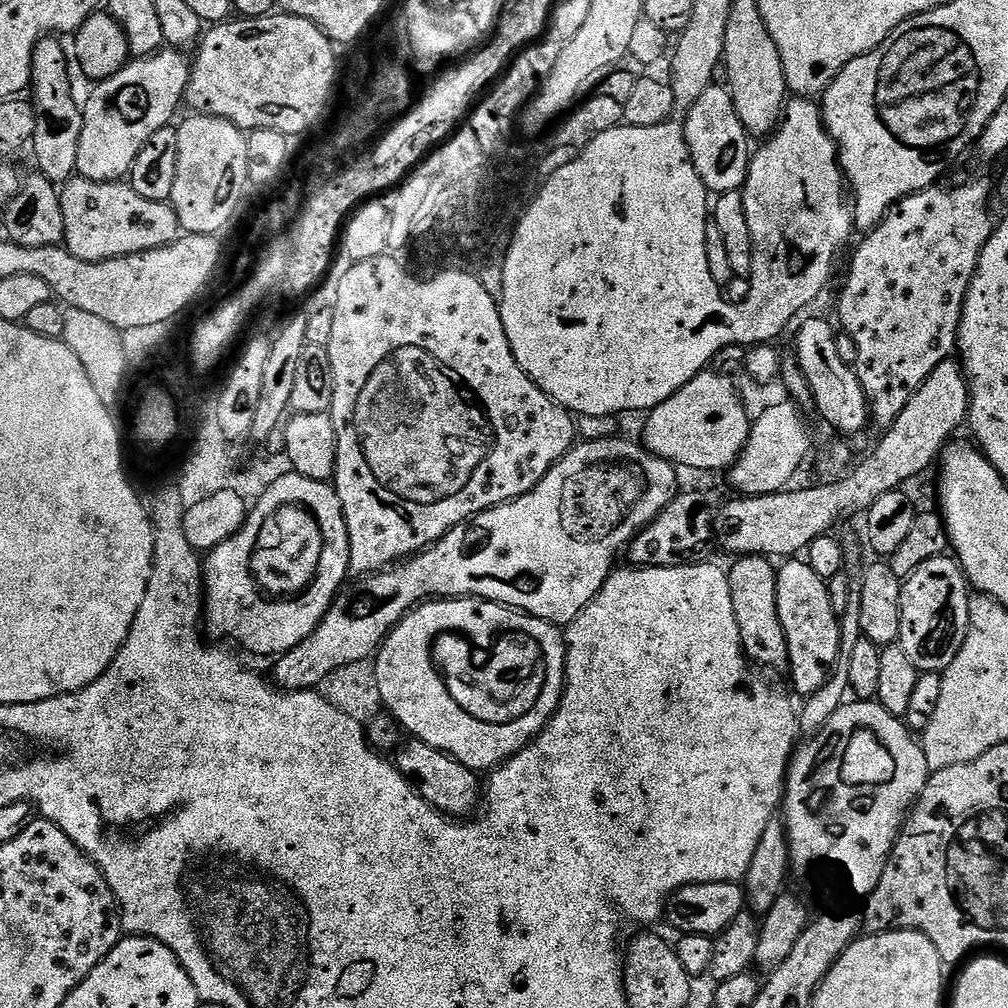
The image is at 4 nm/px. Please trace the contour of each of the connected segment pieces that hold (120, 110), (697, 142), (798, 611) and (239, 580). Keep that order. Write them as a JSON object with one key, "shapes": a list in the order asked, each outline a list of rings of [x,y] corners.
{"shapes":[[[[165,47],[152,56],[141,56],[129,59],[118,74],[99,81],[96,88],[88,96],[88,101],[83,101],[82,111],[82,138],[78,138],[78,166],[77,173],[94,182],[110,182],[111,180],[123,181],[131,173],[132,164],[142,154],[142,146],[154,138],[158,130],[169,127],[177,119],[176,111],[180,104],[185,103],[188,91],[188,80],[192,77],[190,60],[183,51]]],[[[727,87],[707,88],[702,98],[693,102],[687,112],[688,117],[682,120],[684,137],[692,155],[694,170],[698,170],[698,178],[702,178],[712,194],[740,192],[748,177],[748,164],[752,161],[753,153],[750,148],[748,152],[750,135],[738,118]]],[[[788,558],[777,567],[778,618],[786,634],[787,671],[792,671],[792,684],[800,698],[812,696],[828,681],[840,657],[841,617],[830,602],[828,581],[808,565],[807,559]]],[[[288,472],[284,477],[278,479],[278,482],[274,482],[260,498],[254,501],[248,516],[244,519],[244,525],[229,540],[224,540],[211,549],[203,561],[204,602],[202,605],[202,620],[206,625],[206,632],[208,628],[209,634],[207,632],[207,635],[212,638],[225,636],[226,639],[233,640],[236,644],[241,644],[246,651],[253,652],[256,656],[272,656],[271,658],[283,656],[284,653],[294,650],[294,646],[298,646],[298,642],[306,642],[306,638],[310,638],[310,634],[314,634],[314,630],[322,622],[325,614],[330,611],[334,601],[336,601],[336,595],[340,593],[341,588],[345,587],[346,581],[349,579],[349,562],[348,527],[344,521],[344,507],[340,504],[335,487],[323,480],[311,480],[305,476],[300,476],[297,472]]]]}

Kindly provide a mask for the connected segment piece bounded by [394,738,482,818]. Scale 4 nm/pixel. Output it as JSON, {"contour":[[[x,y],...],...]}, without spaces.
{"contour":[[[415,738],[407,742],[399,745],[394,763],[401,774],[412,781],[416,791],[424,797],[424,801],[433,804],[439,812],[443,812],[449,818],[464,818],[467,817],[464,816],[467,812],[475,813],[482,800],[482,780],[476,777],[479,775],[462,762],[455,760],[453,756],[446,755],[442,750],[426,742]]]}

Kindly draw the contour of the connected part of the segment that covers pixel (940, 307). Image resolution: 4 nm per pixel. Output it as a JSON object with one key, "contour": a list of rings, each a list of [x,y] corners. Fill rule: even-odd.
{"contour":[[[968,180],[965,184],[958,185],[957,188],[940,187],[933,186],[898,201],[886,213],[882,223],[863,237],[864,241],[857,246],[856,253],[852,256],[852,265],[848,268],[848,277],[844,280],[844,289],[840,292],[841,325],[839,324],[839,327],[842,332],[842,327],[844,327],[845,334],[852,339],[852,344],[856,347],[856,360],[854,359],[856,377],[858,382],[862,382],[862,390],[868,399],[871,419],[874,424],[880,427],[880,430],[887,430],[896,421],[898,414],[902,414],[902,410],[906,410],[906,402],[910,402],[910,398],[914,398],[918,386],[922,386],[922,382],[926,382],[926,378],[930,378],[934,366],[938,366],[938,362],[949,359],[957,351],[960,339],[960,319],[964,316],[964,303],[966,302],[968,287],[974,278],[978,258],[982,254],[986,242],[992,237],[994,229],[994,219],[992,220],[991,214],[988,213],[988,199],[991,198],[992,192],[994,196],[993,185],[991,188],[984,180]]]}

